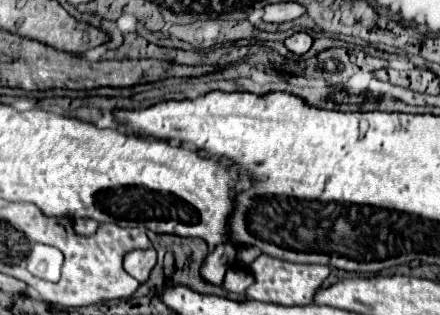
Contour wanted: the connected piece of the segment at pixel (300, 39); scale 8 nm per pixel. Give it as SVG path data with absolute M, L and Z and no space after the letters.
M298 32L298 34L292 34L290 38L286 38L284 44L294 54L306 54L310 50L310 46L312 46L312 38L308 34L304 34L304 32Z

